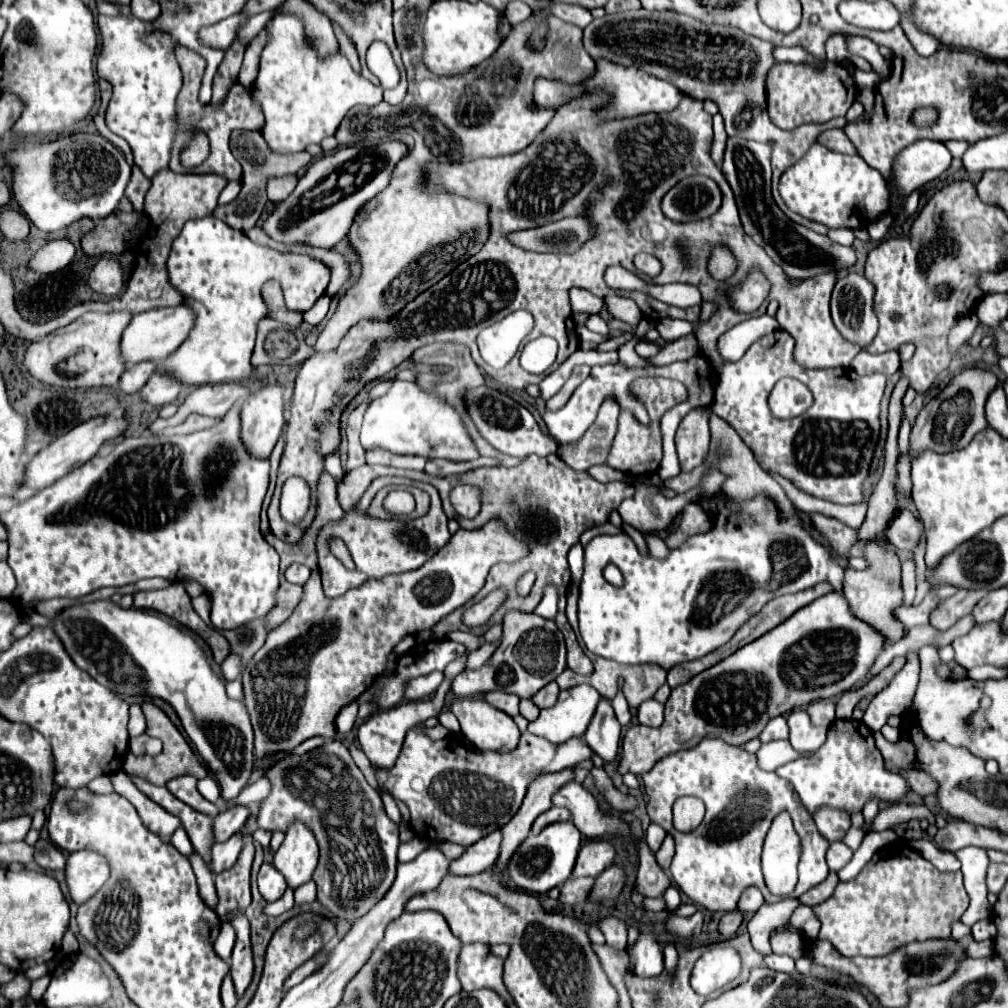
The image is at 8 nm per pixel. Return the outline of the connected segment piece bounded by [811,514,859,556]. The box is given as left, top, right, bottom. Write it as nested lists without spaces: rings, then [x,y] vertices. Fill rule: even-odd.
[[[811,514],[811,520],[813,520],[813,526],[829,540],[835,556],[847,554],[849,548],[857,542],[859,530],[849,528],[847,524],[835,520],[835,518],[829,518],[829,516],[823,516],[823,514]]]

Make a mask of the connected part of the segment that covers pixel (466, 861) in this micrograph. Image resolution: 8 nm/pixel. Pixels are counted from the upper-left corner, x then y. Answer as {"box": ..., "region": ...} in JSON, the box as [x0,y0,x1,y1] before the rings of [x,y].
{"box":[449,830,503,876],"region":[[[501,830],[491,832],[491,836],[483,836],[479,842],[469,846],[461,858],[451,862],[449,874],[473,876],[473,874],[479,874],[479,872],[491,868],[493,864],[497,864],[501,840],[503,840]]]}

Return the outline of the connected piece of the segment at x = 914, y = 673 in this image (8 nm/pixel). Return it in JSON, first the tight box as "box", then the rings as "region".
{"box":[863,650,919,730],"region":[[[915,650],[907,652],[907,664],[895,678],[883,688],[865,710],[863,722],[873,730],[881,730],[889,716],[905,716],[911,710],[911,702],[919,684],[919,654]]]}

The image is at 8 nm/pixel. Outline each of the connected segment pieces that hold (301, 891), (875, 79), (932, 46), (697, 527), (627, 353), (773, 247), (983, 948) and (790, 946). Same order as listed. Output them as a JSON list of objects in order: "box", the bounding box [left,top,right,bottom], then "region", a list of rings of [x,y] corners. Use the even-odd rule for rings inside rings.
[{"box":[295,882,315,904],"region":[[[307,882],[303,886],[299,886],[295,890],[295,904],[303,904],[303,902],[313,902],[315,900],[315,882]]]},{"box":[839,62,880,88],"region":[[[841,62],[839,66],[843,66],[843,68],[847,68],[849,70],[849,74],[853,76],[853,80],[855,80],[855,84],[859,86],[859,88],[865,88],[865,86],[877,86],[880,83],[880,78],[871,70],[871,72],[863,72],[863,70],[859,70],[859,68],[853,68],[853,66],[847,66],[845,62]]]},{"box":[903,22,941,56],"region":[[[907,22],[907,24],[903,24],[903,26],[907,26],[907,38],[909,38],[909,42],[913,44],[913,48],[915,48],[921,56],[931,56],[933,52],[939,50],[941,42],[939,42],[935,36],[925,34],[921,28],[917,28],[917,24],[911,24],[911,22]]]},{"box":[665,506,711,548],"region":[[[685,506],[681,512],[681,520],[679,526],[665,538],[665,544],[669,548],[677,548],[679,544],[683,544],[683,540],[687,540],[693,534],[699,532],[707,532],[711,526],[709,516],[701,510],[701,506]]]},{"box":[619,340,649,368],"region":[[[637,340],[627,342],[627,344],[623,344],[623,346],[619,348],[619,362],[621,362],[623,366],[627,366],[627,368],[647,368],[649,362],[647,362],[645,358],[641,358],[641,356],[635,354],[635,350],[633,350],[635,344],[637,344]]]},{"box":[723,136,857,280],"region":[[[733,136],[727,140],[723,174],[731,184],[731,190],[737,200],[739,216],[745,234],[759,244],[775,264],[783,268],[789,278],[807,280],[827,272],[845,272],[857,264],[857,256],[853,248],[833,246],[827,236],[815,234],[813,230],[791,222],[775,204],[771,196],[771,150],[767,144],[759,144],[741,136]]]},{"box":[967,940,995,958],"region":[[[983,940],[983,942],[971,942],[967,946],[967,956],[971,958],[985,958],[995,954],[995,944],[993,940]]]},{"box":[771,930,803,960],"region":[[[779,930],[771,936],[771,948],[775,954],[787,954],[797,960],[803,956],[801,934],[791,932],[791,930]]]}]

